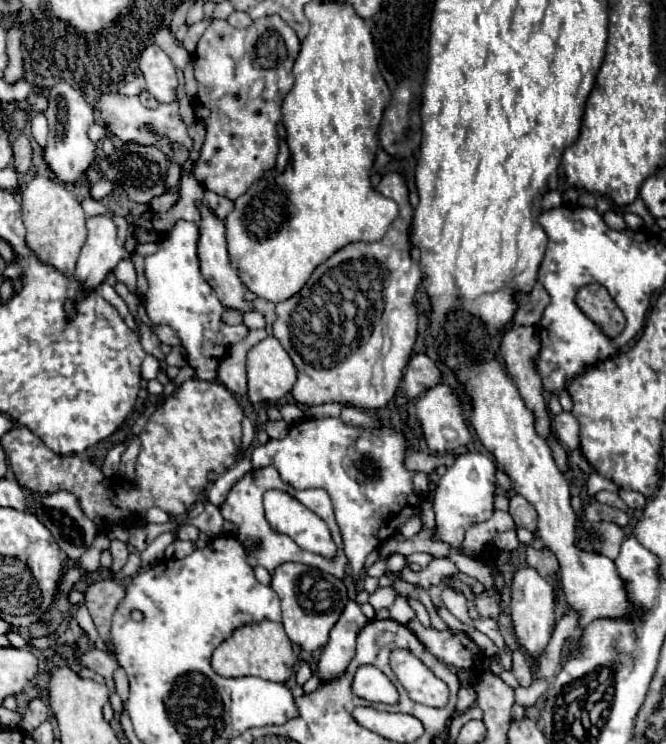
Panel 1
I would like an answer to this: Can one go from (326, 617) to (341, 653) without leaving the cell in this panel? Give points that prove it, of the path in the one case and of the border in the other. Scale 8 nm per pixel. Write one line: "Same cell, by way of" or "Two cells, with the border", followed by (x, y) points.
Two cells, with the border (318, 653), (329, 642), (331, 629), (333, 629), (333, 627), (337, 624), (339, 617), (341, 617), (341, 613), (345, 610), (346, 604), (350, 600)

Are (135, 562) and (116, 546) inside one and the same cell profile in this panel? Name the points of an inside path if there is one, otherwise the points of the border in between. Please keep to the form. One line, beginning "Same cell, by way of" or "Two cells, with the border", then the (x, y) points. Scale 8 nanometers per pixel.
Two cells, with the border (112, 575), (118, 573), (119, 571), (121, 571), (121, 569), (123, 569), (123, 567), (126, 565), (126, 562), (128, 561), (128, 556), (130, 554)

